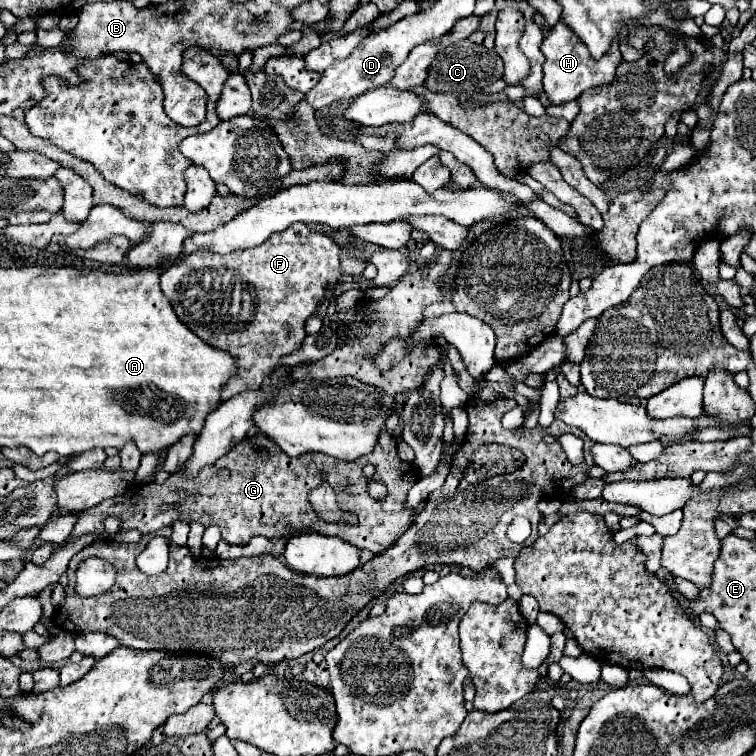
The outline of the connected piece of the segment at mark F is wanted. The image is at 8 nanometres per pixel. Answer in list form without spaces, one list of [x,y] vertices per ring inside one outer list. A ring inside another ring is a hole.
[[[292,224],[286,232],[270,236],[256,248],[234,250],[230,254],[214,254],[210,250],[196,250],[192,256],[186,256],[182,262],[174,264],[162,274],[162,292],[172,304],[178,320],[188,326],[198,338],[208,346],[220,348],[236,358],[236,374],[222,386],[222,402],[232,396],[258,390],[266,374],[278,364],[278,360],[294,350],[298,350],[304,332],[304,322],[310,318],[320,302],[330,292],[332,284],[338,284],[342,278],[338,246],[326,234],[314,232],[306,224]]]

